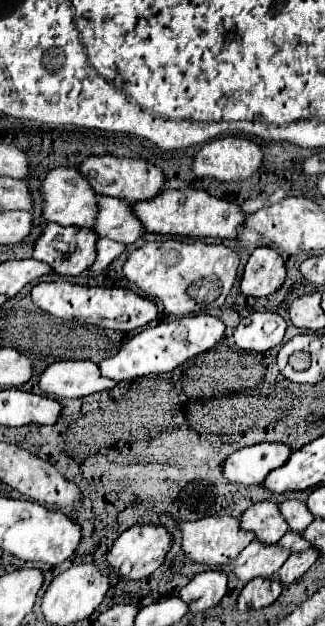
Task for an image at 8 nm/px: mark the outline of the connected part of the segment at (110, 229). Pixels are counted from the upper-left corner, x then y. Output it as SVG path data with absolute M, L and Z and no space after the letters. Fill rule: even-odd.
M97 197L97 215L93 231L99 237L107 237L125 245L135 243L145 229L139 219L129 211L129 203L117 197Z

